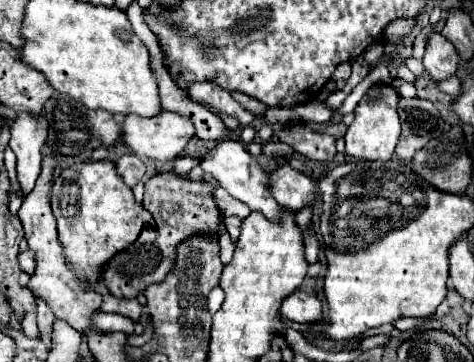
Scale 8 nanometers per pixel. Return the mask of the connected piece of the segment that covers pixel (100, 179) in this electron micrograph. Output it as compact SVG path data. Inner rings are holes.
M107 159L83 161L63 169L53 181L51 209L57 219L59 239L65 245L69 265L91 285L97 281L101 263L107 263L113 253L131 245L145 227L153 227L153 217L149 211L135 201L133 191L117 173L117 165Z

